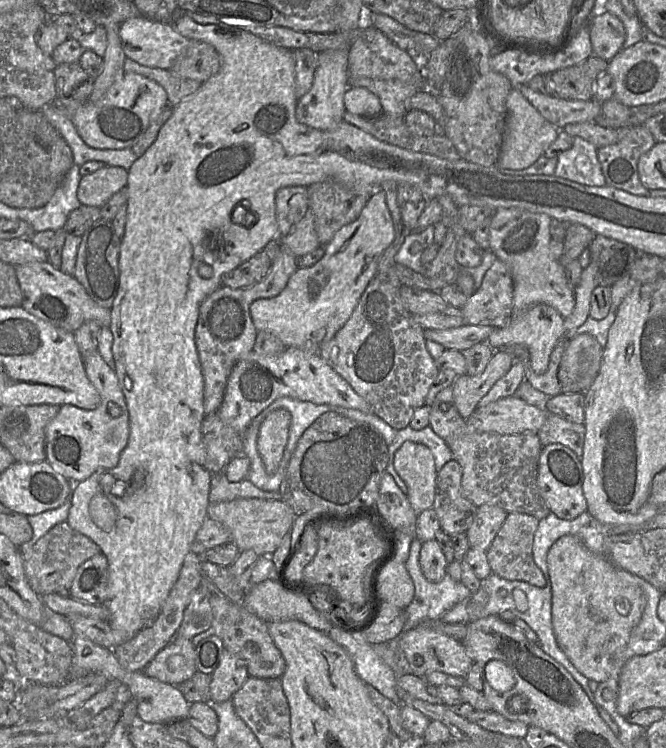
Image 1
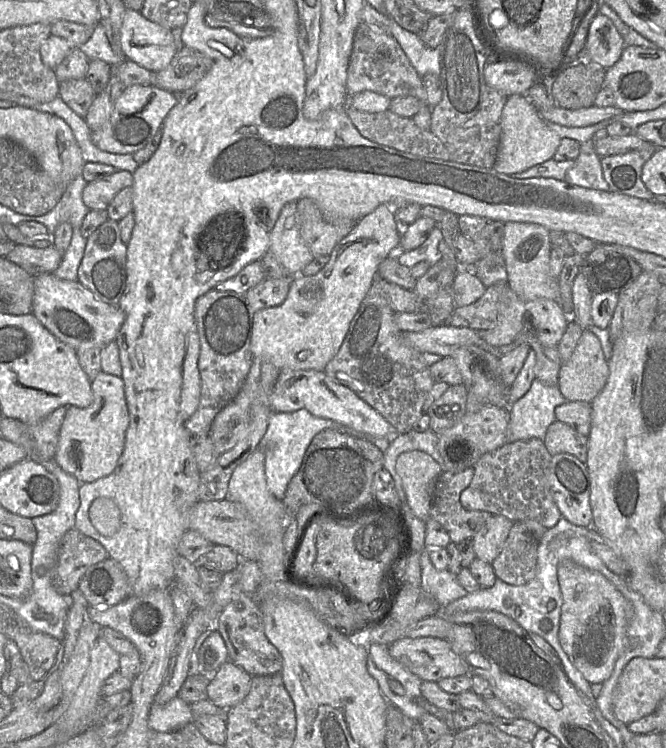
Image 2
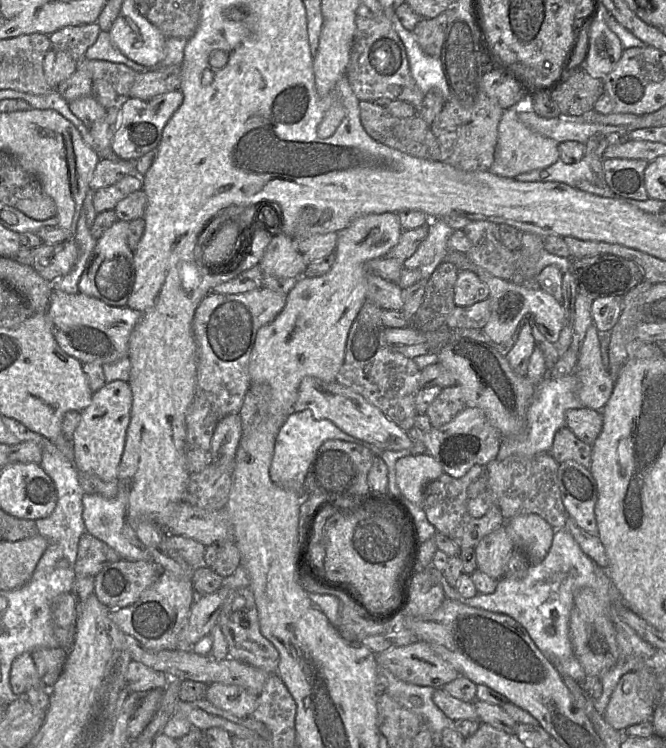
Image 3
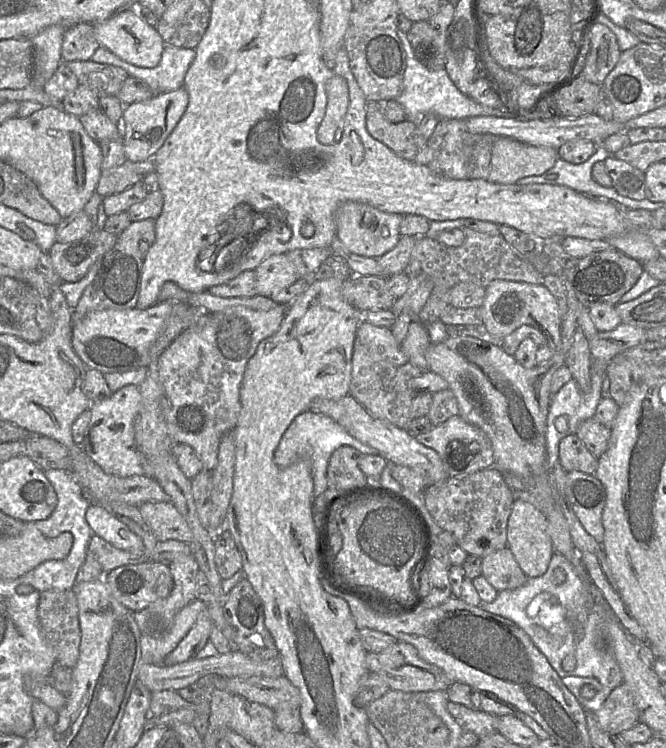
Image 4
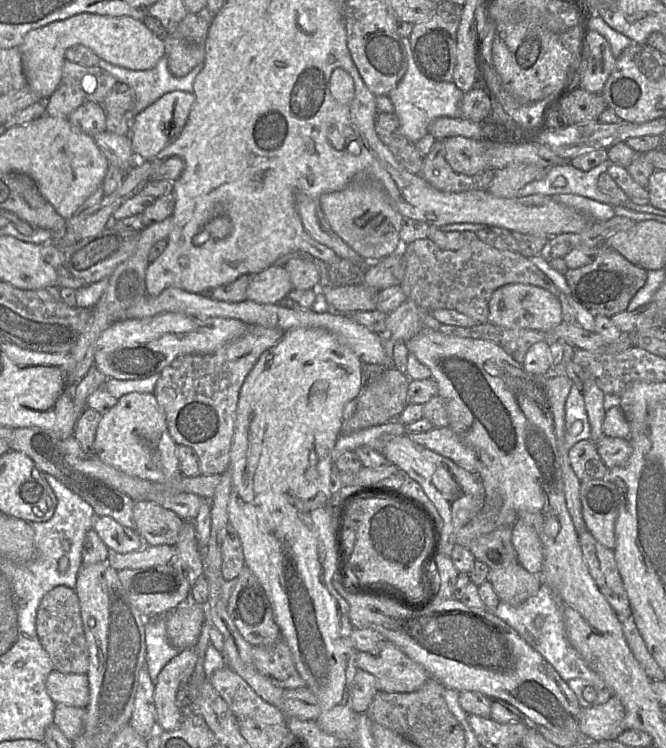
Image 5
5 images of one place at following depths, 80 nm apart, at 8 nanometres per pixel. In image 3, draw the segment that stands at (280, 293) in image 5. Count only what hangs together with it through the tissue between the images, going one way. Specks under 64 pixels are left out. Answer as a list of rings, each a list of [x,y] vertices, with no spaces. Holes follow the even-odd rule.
[[[278,233],[274,235],[259,263],[264,275],[283,278],[299,278],[303,276],[308,264],[296,249],[293,238]]]

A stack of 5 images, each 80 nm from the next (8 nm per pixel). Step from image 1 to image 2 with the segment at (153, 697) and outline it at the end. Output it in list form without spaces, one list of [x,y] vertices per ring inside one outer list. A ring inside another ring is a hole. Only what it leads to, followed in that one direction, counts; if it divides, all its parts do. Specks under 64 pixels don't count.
[[[179,696],[163,705],[154,702],[148,717],[150,729],[157,732],[171,732],[192,721],[190,704]]]

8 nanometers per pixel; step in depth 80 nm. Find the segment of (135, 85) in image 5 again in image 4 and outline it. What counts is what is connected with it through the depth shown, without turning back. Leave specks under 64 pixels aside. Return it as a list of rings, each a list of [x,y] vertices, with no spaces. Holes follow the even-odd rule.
[[[165,44],[161,60],[153,68],[132,65],[103,46],[96,49],[91,60],[120,67],[130,77],[143,81],[154,94],[160,94],[183,88],[186,72],[194,58],[194,49]]]

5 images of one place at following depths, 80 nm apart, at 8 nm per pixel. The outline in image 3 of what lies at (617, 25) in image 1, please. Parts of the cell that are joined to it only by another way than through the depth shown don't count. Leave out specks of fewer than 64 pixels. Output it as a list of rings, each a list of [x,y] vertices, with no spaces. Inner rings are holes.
[[[598,17],[589,27],[588,52],[582,68],[592,77],[603,79],[614,69],[624,48],[603,19]]]

